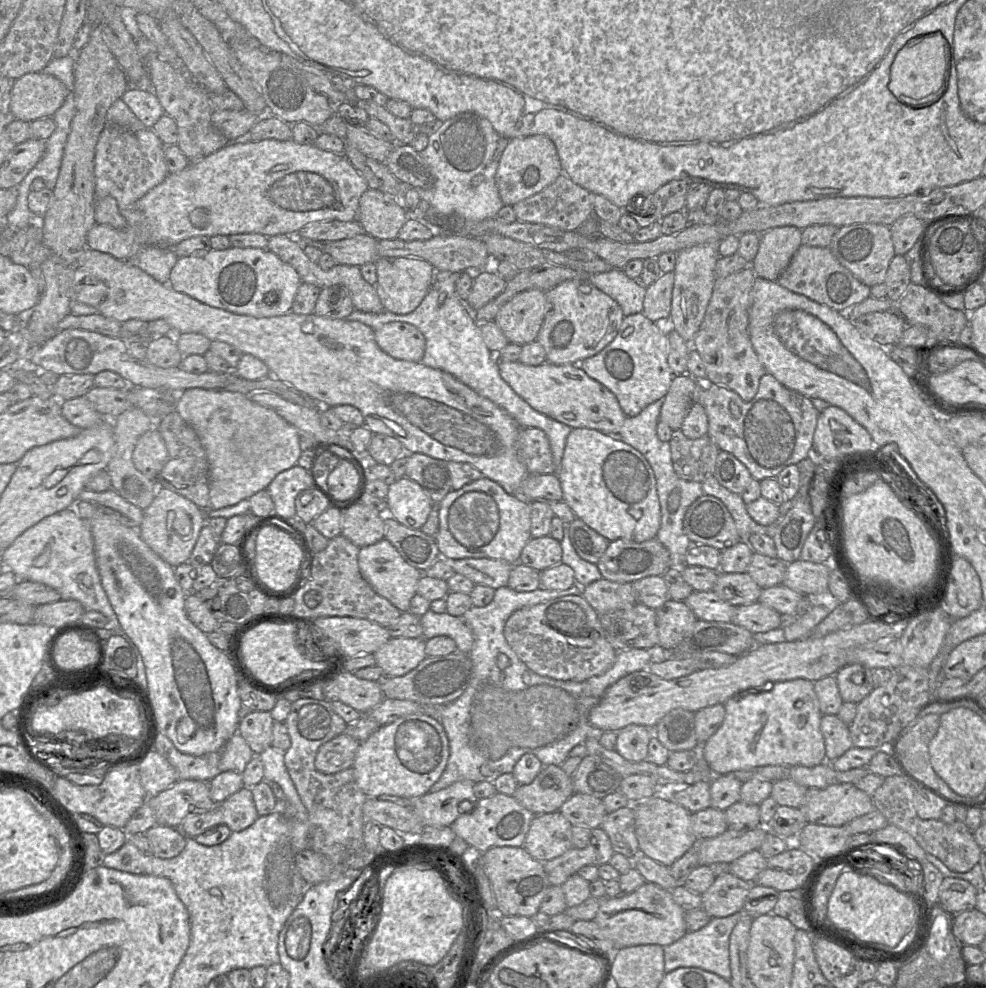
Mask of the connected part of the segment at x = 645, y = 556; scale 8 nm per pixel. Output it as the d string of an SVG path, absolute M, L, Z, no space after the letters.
M657 538L640 543L617 539L609 543L596 565L606 580L633 583L647 576L662 576L670 567L670 553Z

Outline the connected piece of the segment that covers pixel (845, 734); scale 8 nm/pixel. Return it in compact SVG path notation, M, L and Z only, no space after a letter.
M822 715L820 729L824 737L827 762L832 762L853 747L849 725L837 715Z

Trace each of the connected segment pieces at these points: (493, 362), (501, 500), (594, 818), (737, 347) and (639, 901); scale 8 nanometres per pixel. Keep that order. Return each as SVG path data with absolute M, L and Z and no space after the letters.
M438 271L427 294L417 308L410 313L395 314L388 310L371 313L354 310L345 319L362 322L374 330L385 323L394 321L407 322L416 326L426 339L425 353L421 362L426 366L450 373L475 392L505 410L521 427L543 430L549 439L553 461L558 469L563 458L567 437L573 428L535 410L501 377L498 360L485 345L480 334L479 322L456 293L455 286L460 274L459 272Z
M485 476L458 490L451 490L439 503L439 529L435 535L440 556L445 559L492 558L510 564L520 562L520 555L532 538L531 502L508 493L499 483Z
M574 793L558 810L572 826L587 826L590 829L600 828L607 815L600 798L589 794Z
M749 266L726 277L716 278L703 322L692 341L692 347L699 352L705 364L708 381L734 391L745 402L754 398L758 391L760 379L766 373L753 348L748 331L751 290L756 277L756 273Z
M645 882L625 896L605 897L594 917L597 925L605 930L616 950L639 945L668 946L687 933L685 911L675 903L670 890Z

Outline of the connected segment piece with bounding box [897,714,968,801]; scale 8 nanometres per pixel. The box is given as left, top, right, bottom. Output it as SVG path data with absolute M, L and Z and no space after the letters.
M923 716L898 743L898 755L905 768L918 779L934 787L953 800L964 801L964 797L954 792L934 771L929 757L929 743L936 735L940 716Z

